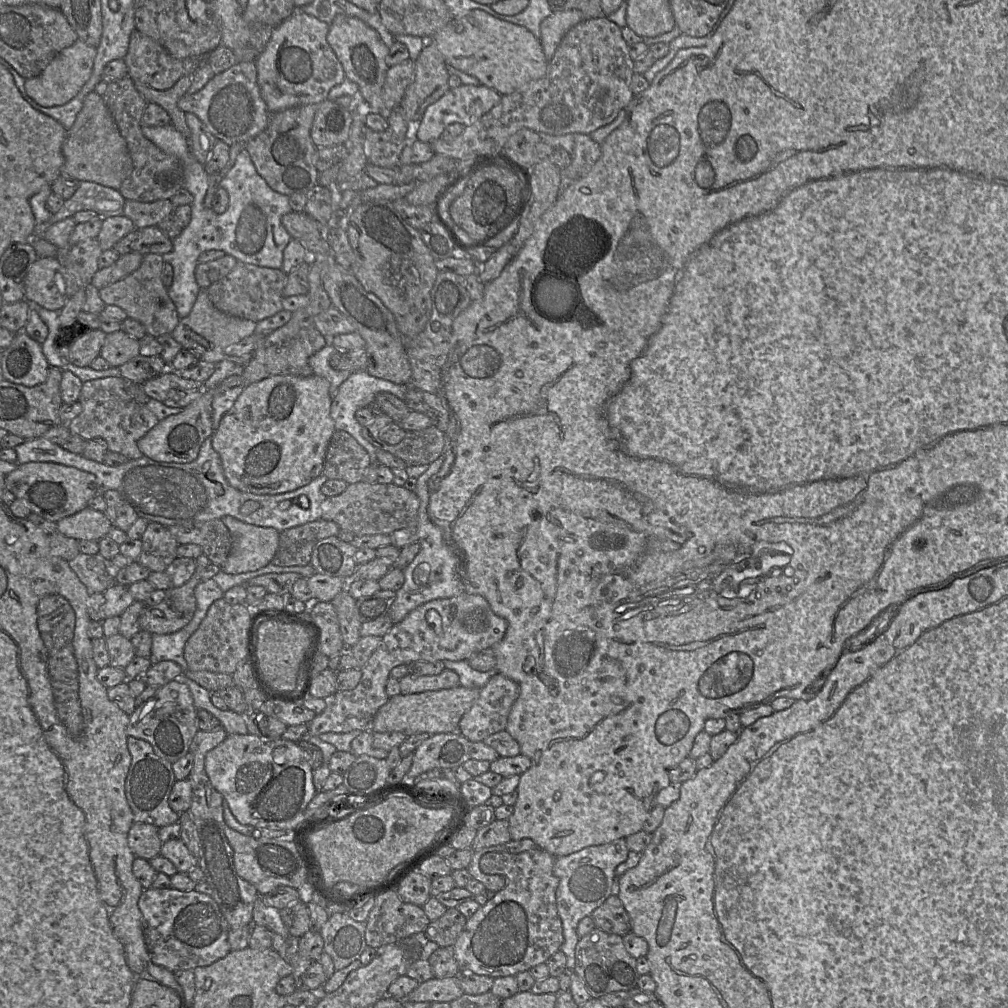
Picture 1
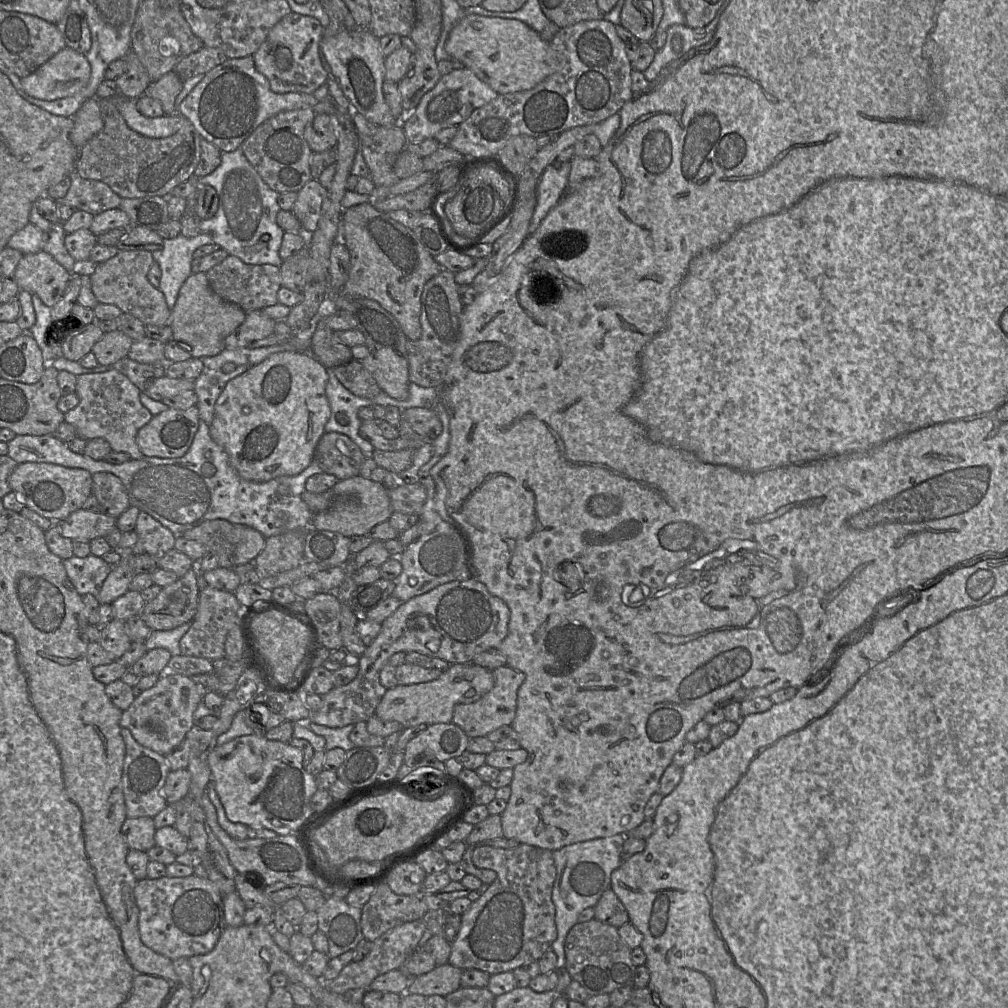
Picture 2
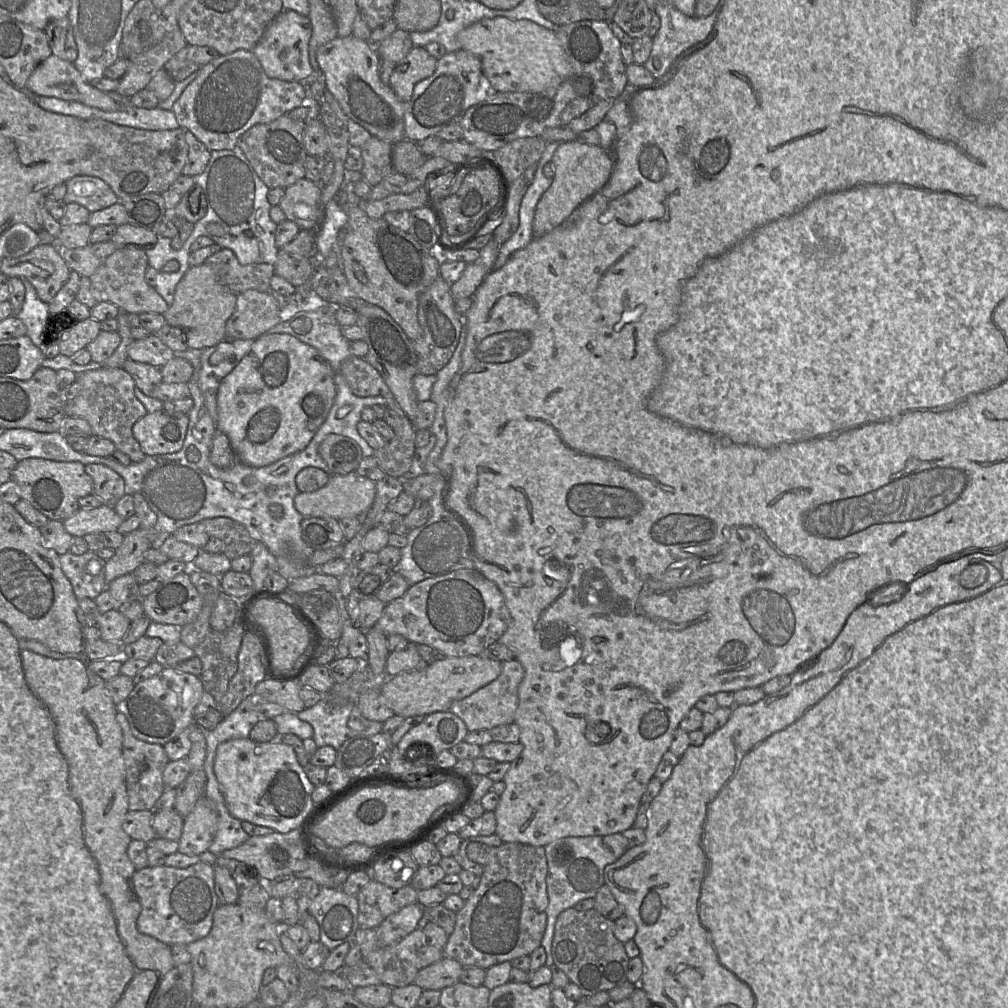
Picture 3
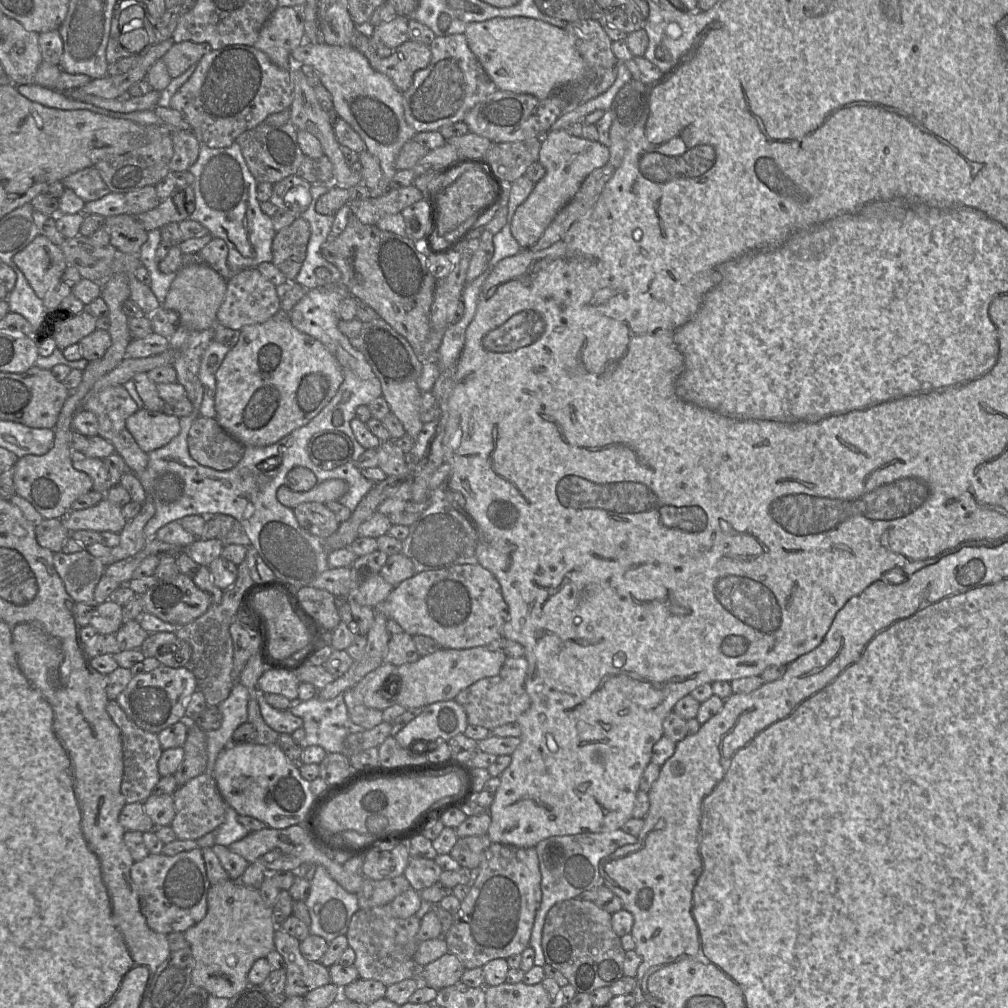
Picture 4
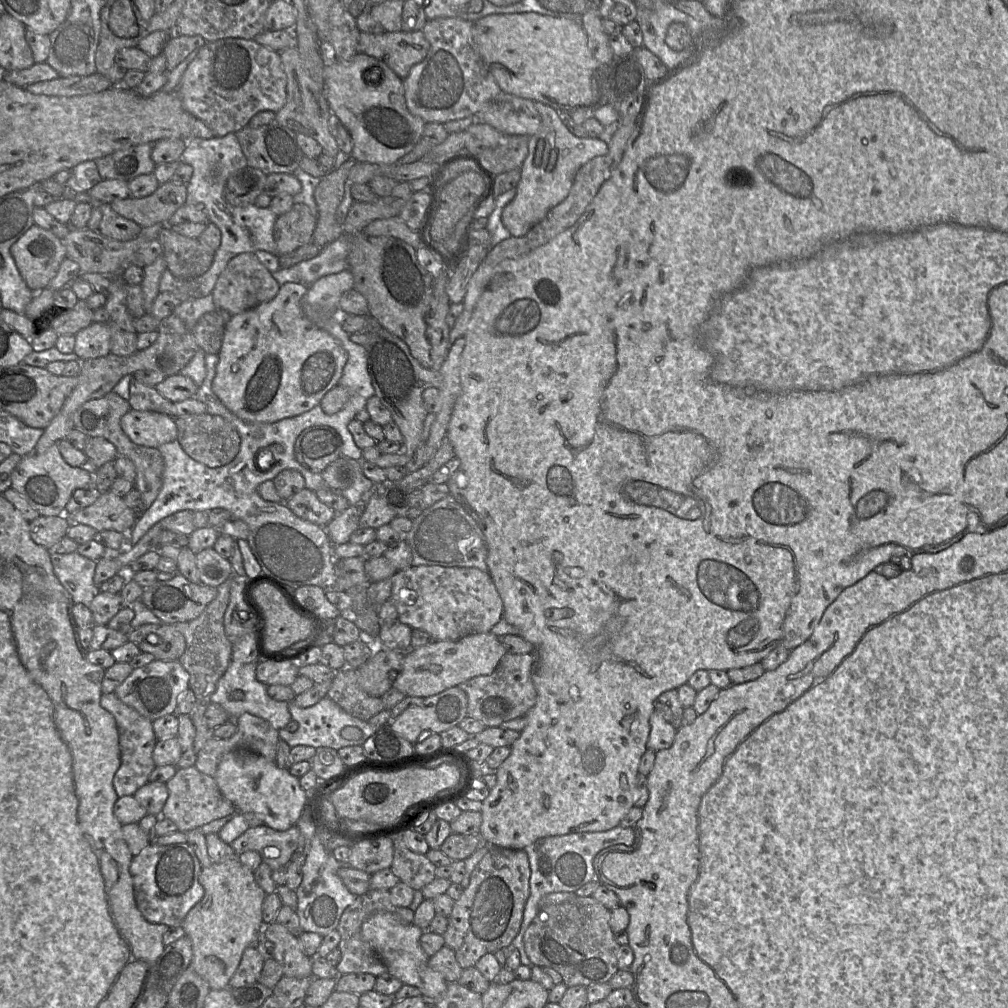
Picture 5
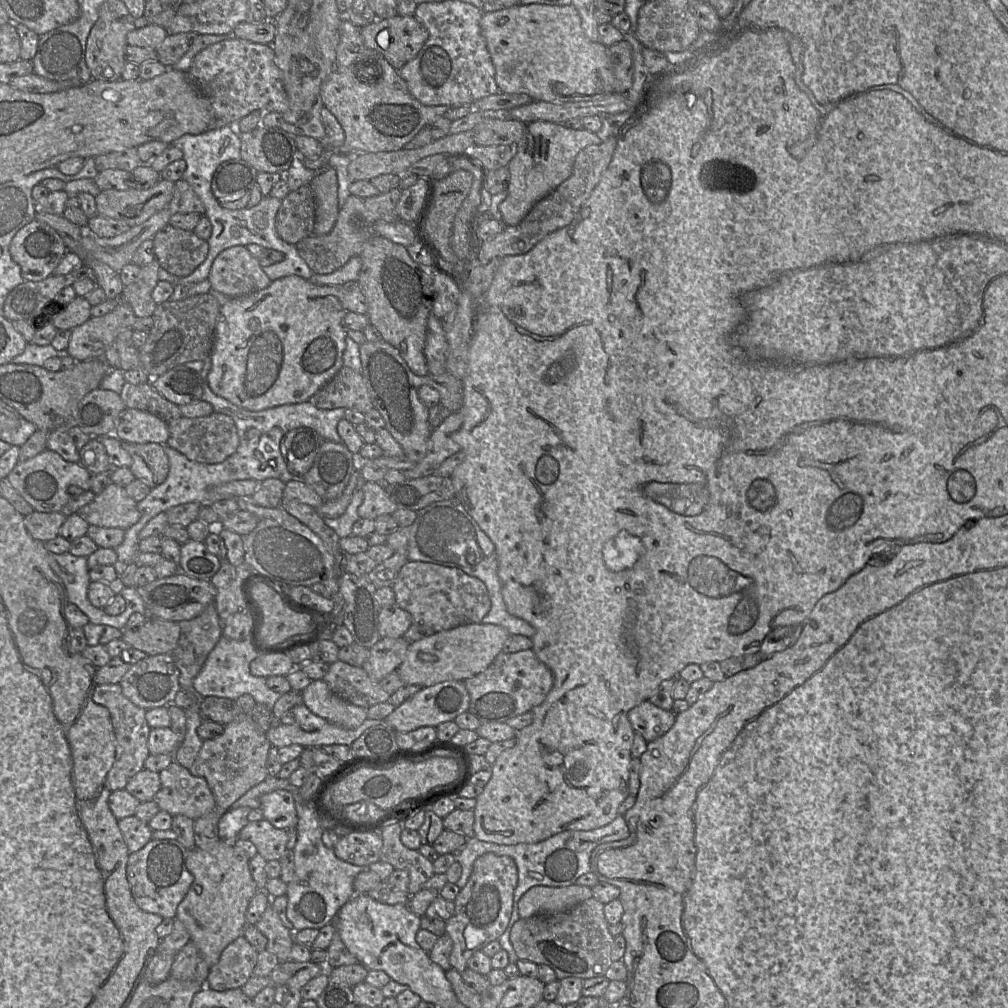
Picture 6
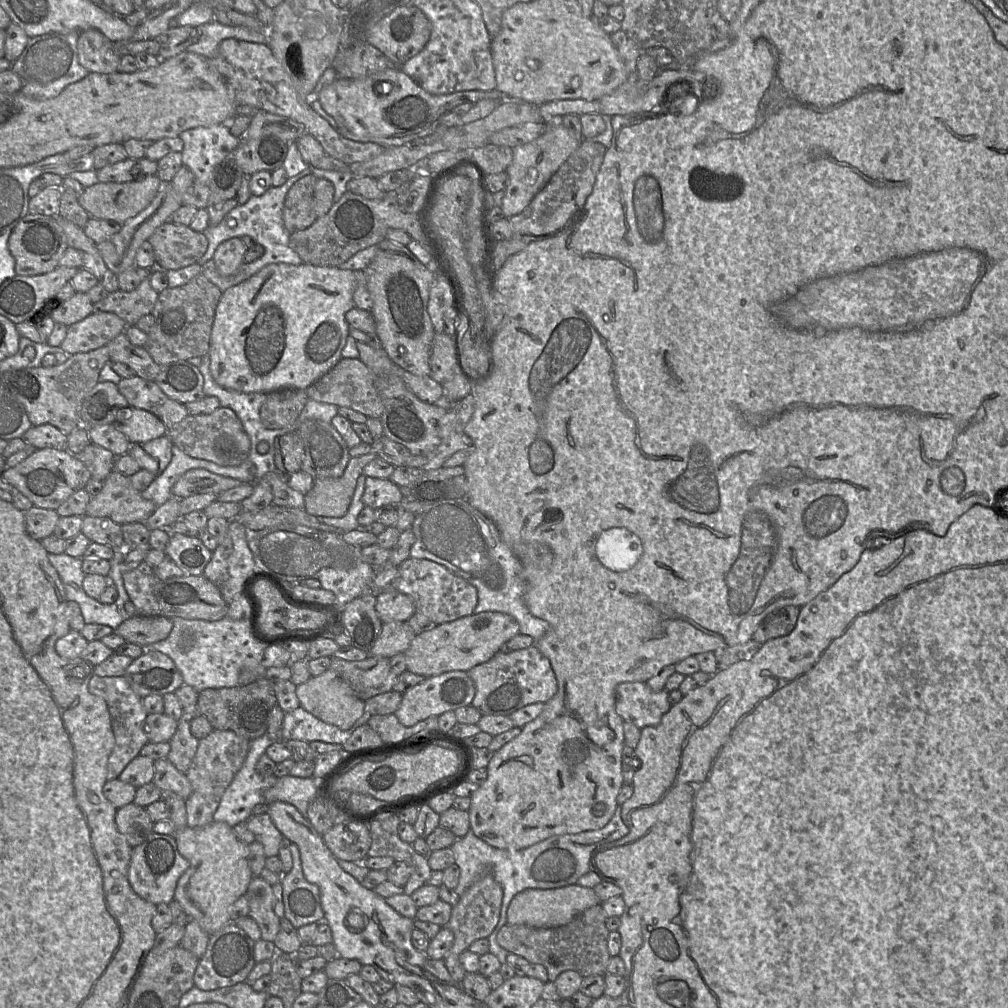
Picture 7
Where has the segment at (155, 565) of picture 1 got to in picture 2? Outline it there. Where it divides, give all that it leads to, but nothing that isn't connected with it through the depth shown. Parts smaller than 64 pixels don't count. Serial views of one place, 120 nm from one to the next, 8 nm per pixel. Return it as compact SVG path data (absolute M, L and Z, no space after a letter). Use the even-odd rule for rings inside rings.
M139 511L135 531L138 540L131 549L134 555L149 554L160 559L175 546L176 536L144 511Z

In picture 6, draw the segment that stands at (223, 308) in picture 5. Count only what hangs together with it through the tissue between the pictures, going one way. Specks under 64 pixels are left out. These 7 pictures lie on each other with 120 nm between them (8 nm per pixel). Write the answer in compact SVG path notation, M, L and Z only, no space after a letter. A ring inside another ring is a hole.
M241 245L227 248L218 254L208 280L213 290L229 298L260 291L272 282L259 260L247 247Z

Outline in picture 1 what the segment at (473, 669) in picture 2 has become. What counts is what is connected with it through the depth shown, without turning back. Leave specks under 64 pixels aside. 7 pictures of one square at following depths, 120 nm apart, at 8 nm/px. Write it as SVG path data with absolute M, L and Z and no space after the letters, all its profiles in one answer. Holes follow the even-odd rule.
M459 685L449 689L414 694L400 693L389 697L388 701L377 711L371 724L371 732L401 732L406 736L419 733L433 735L459 732L459 721L471 708L479 696L480 690Z

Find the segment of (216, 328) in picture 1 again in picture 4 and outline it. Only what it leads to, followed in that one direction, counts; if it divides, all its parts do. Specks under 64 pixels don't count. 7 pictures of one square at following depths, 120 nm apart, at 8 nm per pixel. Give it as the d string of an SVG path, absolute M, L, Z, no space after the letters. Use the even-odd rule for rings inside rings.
M206 263L184 265L171 284L163 303L167 309L175 310L180 317L180 325L189 330L206 330L213 328L217 321L217 312L223 303L227 290L225 280L216 270Z

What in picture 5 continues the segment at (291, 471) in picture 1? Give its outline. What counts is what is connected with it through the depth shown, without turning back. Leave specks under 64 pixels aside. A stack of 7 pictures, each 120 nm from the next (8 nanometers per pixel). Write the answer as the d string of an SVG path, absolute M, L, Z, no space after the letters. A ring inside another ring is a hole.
M302 282L285 283L280 285L272 300L230 316L226 321L212 389L238 418L250 422L273 423L300 415L319 405L322 397L338 384L347 353L336 338L317 327L305 315L302 298L307 290L308 285Z

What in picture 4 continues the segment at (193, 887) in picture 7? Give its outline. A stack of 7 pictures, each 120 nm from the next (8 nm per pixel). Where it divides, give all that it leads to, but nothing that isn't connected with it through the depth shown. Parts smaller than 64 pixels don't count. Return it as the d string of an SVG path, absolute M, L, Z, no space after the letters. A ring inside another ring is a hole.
M227 880L222 883L211 885L208 891L208 909L205 917L195 924L188 928L184 934L189 946L192 950L192 955L194 957L194 969L192 972L192 984L204 988L210 995L216 997L223 997L232 999L239 992L241 992L248 985L248 973L256 960L259 958L266 957L269 952L275 949L274 945L274 934L277 929L277 926L273 920L273 907L269 907L265 904L264 900L261 897L259 889L248 887L242 884L240 881Z

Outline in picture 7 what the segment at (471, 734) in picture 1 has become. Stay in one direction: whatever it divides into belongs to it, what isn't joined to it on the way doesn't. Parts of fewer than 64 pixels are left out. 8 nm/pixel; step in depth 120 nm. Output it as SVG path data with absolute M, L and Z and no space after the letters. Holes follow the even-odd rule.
M534 644L528 648L497 652L488 661L467 671L475 686L472 706L482 715L510 716L514 711L537 702L548 702L558 690L550 660Z

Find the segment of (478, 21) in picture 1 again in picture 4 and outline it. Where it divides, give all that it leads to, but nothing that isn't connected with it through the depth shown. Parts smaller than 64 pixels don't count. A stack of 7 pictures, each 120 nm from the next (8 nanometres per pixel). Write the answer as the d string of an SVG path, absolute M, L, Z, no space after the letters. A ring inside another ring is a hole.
M496 17L468 23L463 34L498 90L531 94L539 99L551 96L572 99L587 83L587 66L573 36L564 28L529 17Z

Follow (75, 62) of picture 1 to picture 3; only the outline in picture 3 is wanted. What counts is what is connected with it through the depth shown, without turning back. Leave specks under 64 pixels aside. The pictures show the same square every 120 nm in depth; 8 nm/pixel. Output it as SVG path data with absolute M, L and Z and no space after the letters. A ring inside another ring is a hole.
M50 55L31 73L26 88L39 96L77 101L103 111L117 111L121 104L83 79L72 62Z

